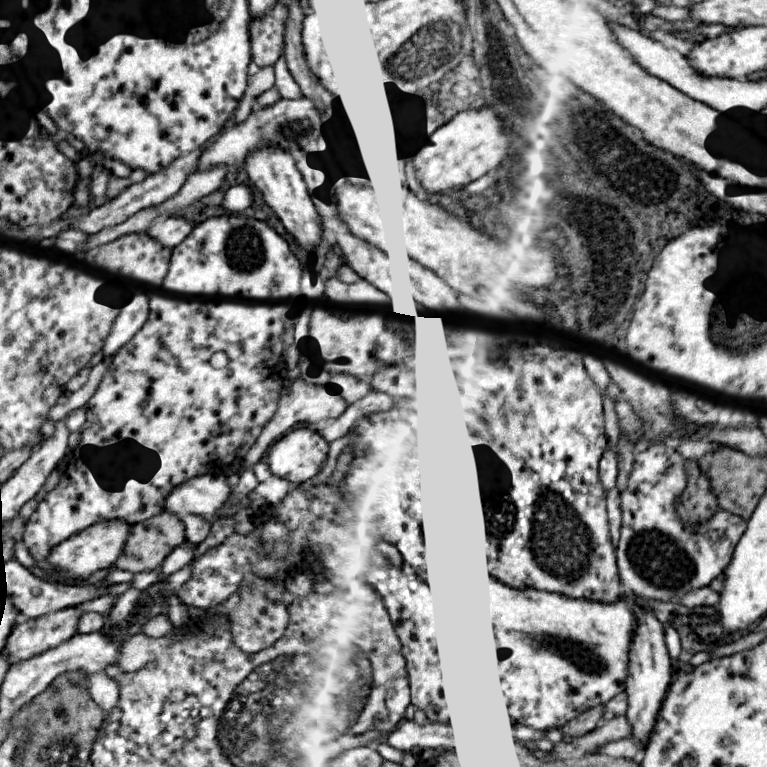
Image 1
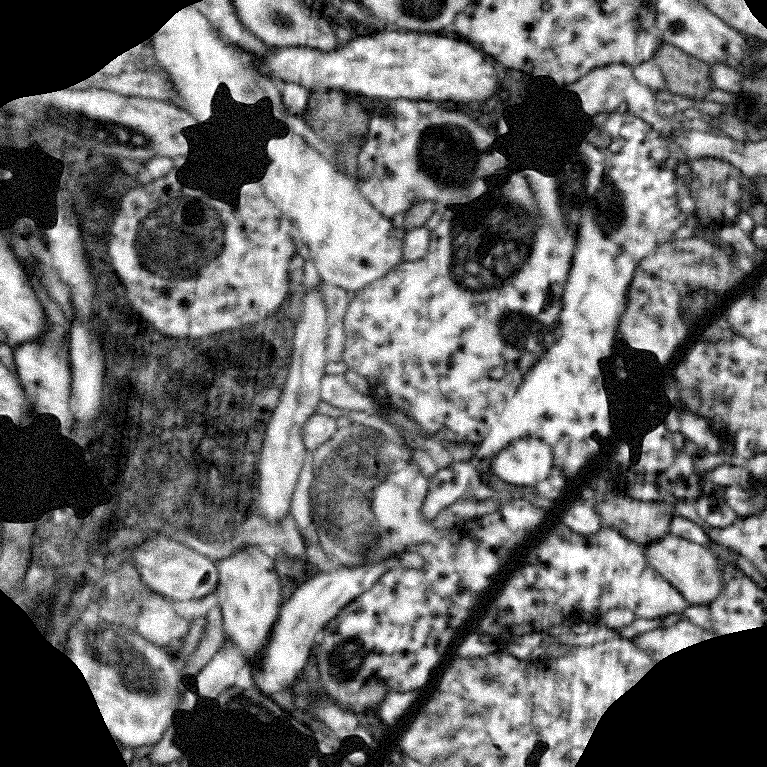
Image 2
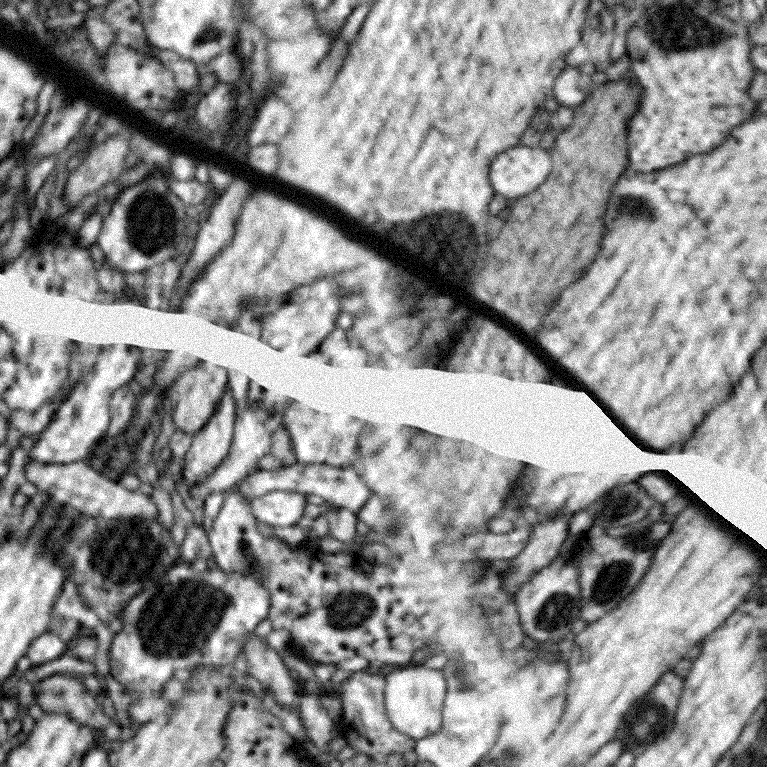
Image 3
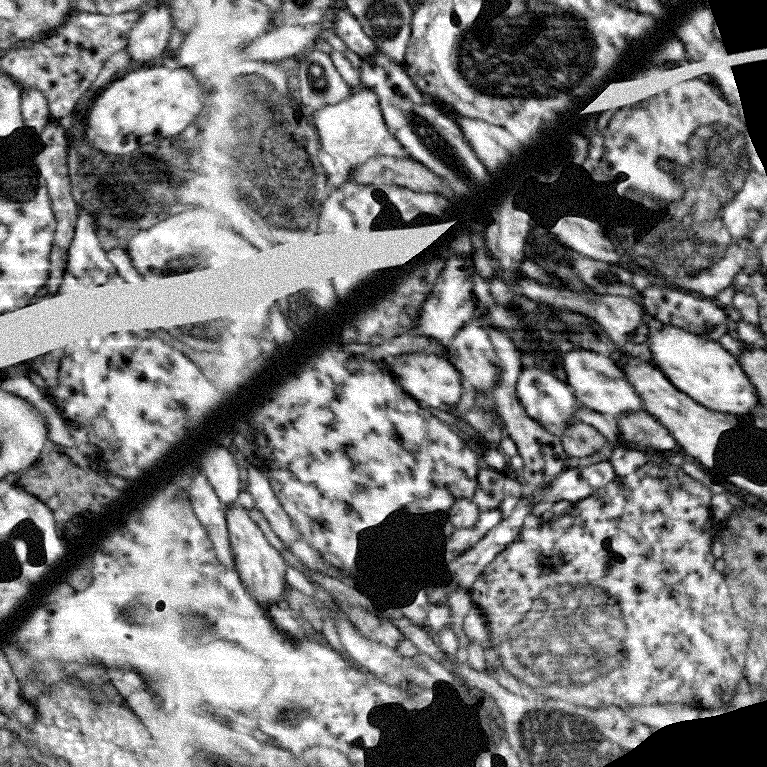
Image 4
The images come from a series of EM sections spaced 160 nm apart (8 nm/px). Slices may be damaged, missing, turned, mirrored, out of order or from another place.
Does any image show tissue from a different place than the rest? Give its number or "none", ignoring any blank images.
3

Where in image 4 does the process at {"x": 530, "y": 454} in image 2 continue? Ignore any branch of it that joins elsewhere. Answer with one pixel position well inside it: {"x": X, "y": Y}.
{"x": 429, "y": 380}

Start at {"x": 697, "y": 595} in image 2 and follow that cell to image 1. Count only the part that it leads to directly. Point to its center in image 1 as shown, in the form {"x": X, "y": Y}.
{"x": 98, "y": 547}

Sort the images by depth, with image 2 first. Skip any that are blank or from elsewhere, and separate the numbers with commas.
2, 1, 4

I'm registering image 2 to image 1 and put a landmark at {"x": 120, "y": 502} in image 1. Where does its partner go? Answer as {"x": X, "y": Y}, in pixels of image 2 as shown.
{"x": 611, "y": 550}

